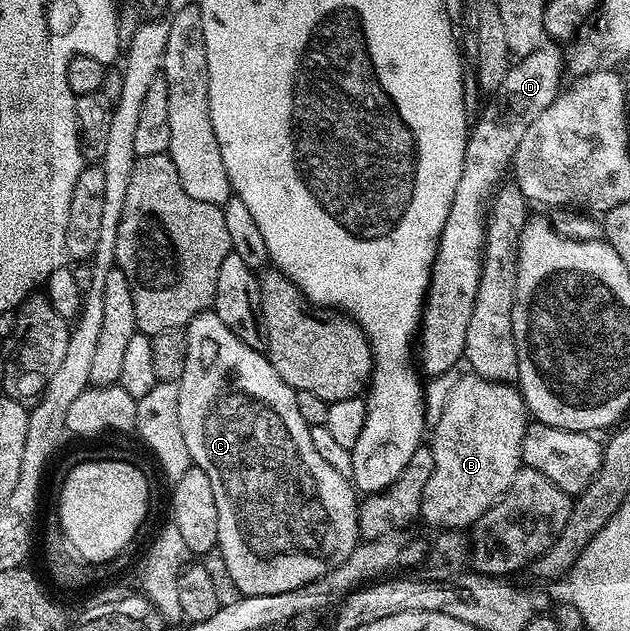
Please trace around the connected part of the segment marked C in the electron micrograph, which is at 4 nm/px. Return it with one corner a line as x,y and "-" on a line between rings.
214,310
199,312
199,314
188,323
188,327
183,329
183,333
186,338
186,370
182,370
182,378
178,382
178,421
182,428
183,441
186,442
192,464
197,468
206,470
206,478
210,478
210,487
214,490
214,506
218,506
218,538
216,539
218,551
222,554
222,558
226,562
226,570
230,570
230,578
234,578
234,582
238,586
241,596
253,596
254,594
286,594
290,590
298,590
300,586
306,586
310,582
322,578
322,576
326,575
332,568
346,563
350,558
351,552
354,551
356,545
361,543
362,540
360,534
360,517
358,515
358,492
349,477
338,474
338,470
334,470
334,466
329,466
329,464
323,460
322,454
318,454
318,450
314,450
314,438
310,438
310,426
304,421
302,414
298,414
296,389
292,388
286,382
282,382
282,378
278,378
278,370
274,370
274,366
268,361
267,355
265,355
261,349
246,346
246,342
242,342
242,338
238,338
234,334
234,330
230,330
230,326
226,326
226,322
222,322
222,318
218,318
218,314

